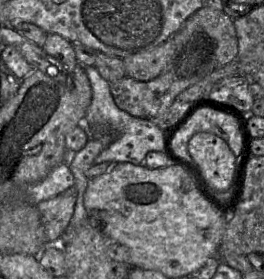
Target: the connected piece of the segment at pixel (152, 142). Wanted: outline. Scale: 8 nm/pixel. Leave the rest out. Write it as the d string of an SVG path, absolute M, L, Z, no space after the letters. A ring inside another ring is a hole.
M95 66L84 68L90 81L92 99L82 125L87 130L91 126L106 126L108 132L113 133L113 141L95 158L94 164L111 162L141 165L149 152L162 152L165 143L164 128L160 129L149 119L135 118L120 110L113 99L110 83L101 77Z

